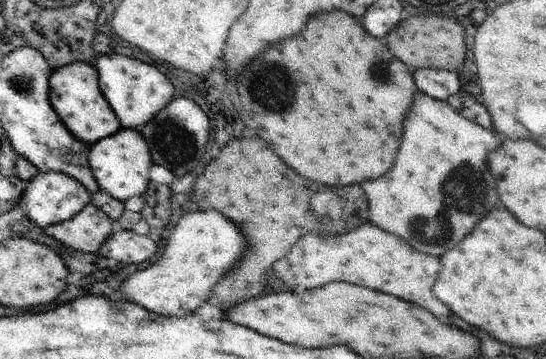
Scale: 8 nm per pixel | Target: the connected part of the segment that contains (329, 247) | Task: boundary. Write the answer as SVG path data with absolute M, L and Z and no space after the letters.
M367 221L343 236L304 234L286 256L283 255L283 258L272 264L272 276L276 276L283 284L296 291L301 291L301 288L319 288L327 282L359 284L361 276L361 286L369 286L373 290L415 302L435 314L441 322L447 322L449 307L439 302L431 292L441 267L439 257L418 251L400 236L388 233Z

